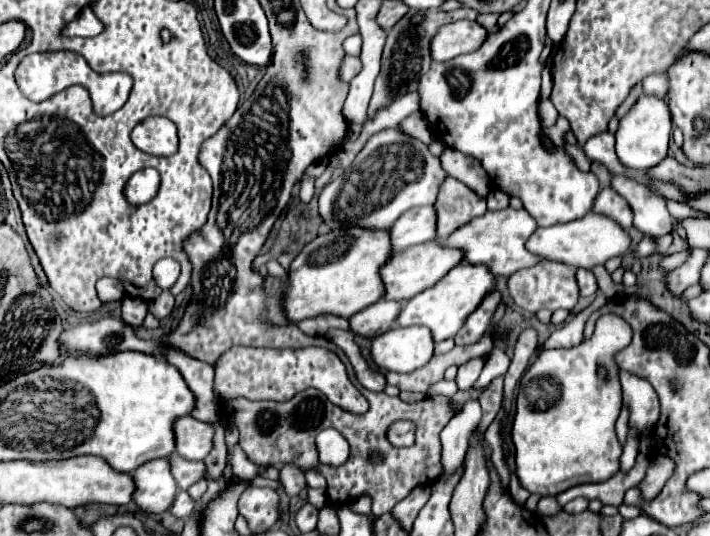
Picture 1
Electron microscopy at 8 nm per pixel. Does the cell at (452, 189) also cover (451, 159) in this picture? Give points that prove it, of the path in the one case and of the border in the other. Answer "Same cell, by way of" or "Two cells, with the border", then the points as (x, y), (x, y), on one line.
Two cells, with the border (448, 175), (466, 184), (475, 194), (486, 198)

